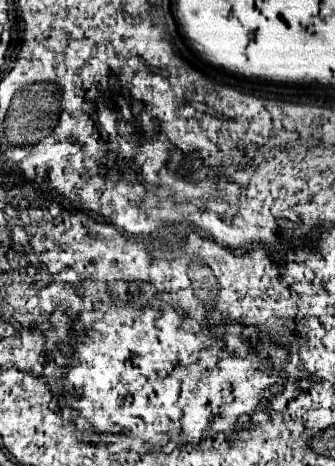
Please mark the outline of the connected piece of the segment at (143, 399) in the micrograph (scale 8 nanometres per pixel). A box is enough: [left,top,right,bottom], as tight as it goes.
[61,304,287,448]

